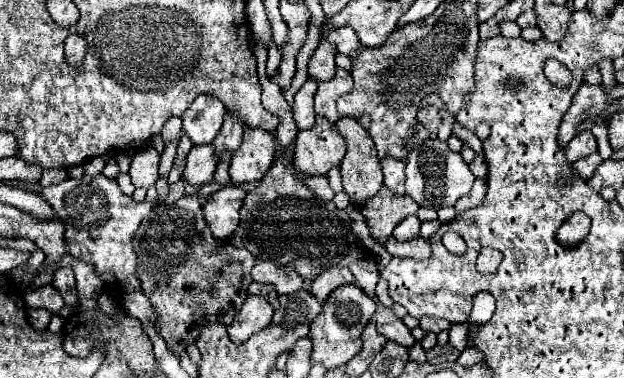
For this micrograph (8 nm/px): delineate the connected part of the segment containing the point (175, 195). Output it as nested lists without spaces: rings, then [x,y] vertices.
[[[179,180],[179,182],[175,182],[175,184],[169,186],[169,194],[167,194],[167,198],[165,198],[165,203],[171,205],[173,202],[177,202],[183,194],[185,194],[185,182]]]

